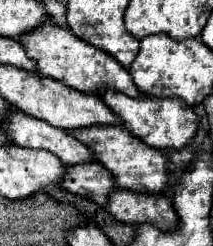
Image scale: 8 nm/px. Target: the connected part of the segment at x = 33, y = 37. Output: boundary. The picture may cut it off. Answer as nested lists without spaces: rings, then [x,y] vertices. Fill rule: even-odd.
[[[45,20],[41,26],[33,28],[29,34],[21,34],[21,38],[17,38],[27,56],[31,60],[35,60],[37,64],[37,72],[47,76],[47,78],[55,78],[63,84],[67,84],[69,88],[75,88],[79,92],[87,92],[87,94],[97,94],[103,86],[115,88],[127,96],[145,96],[143,92],[137,90],[137,86],[131,82],[129,72],[117,64],[115,58],[107,56],[107,52],[79,40],[69,28],[61,28],[57,24],[53,24],[53,20]]]

